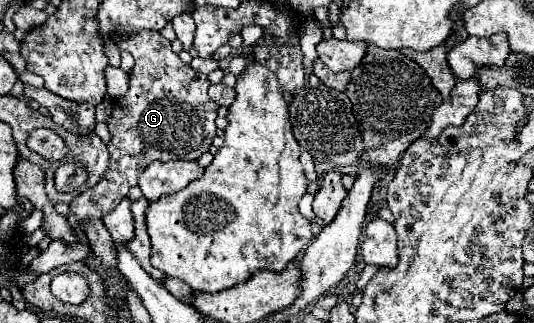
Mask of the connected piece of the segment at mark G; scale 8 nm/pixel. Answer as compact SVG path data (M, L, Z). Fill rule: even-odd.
M140 30L136 34L114 34L112 40L116 42L116 46L120 50L126 50L134 56L134 68L128 72L128 76L130 76L128 92L114 100L114 110L106 122L110 136L112 136L112 140L106 144L110 150L110 166L108 166L104 178L94 188L88 188L86 192L82 192L70 204L70 210L76 218L68 218L68 222L76 234L76 244L66 244L64 240L54 240L38 258L34 258L28 264L28 268L36 274L46 274L52 268L58 268L58 266L64 266L64 264L70 264L76 260L84 260L86 254L90 254L90 244L88 244L88 238L80 224L88 222L88 220L100 220L102 216L110 214L114 210L114 206L128 194L128 190L132 186L136 186L136 178L144 170L144 166L148 166L154 160L160 160L160 162L198 160L204 152L208 152L212 138L216 136L216 112L220 106L208 96L210 82L204 74L192 70L192 66L184 64L178 58L178 54L172 52L170 40L166 40L156 30Z

